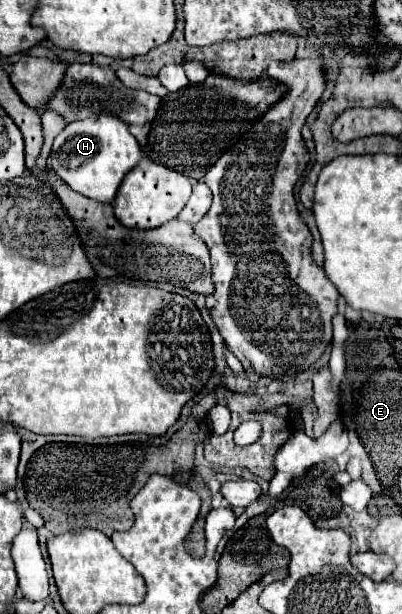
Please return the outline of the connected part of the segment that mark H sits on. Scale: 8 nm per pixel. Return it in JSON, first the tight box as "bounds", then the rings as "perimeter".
{"bounds":[47,115,141,203],"perimeter":[[[99,115],[67,123],[67,127],[53,141],[47,167],[73,191],[99,203],[113,203],[123,177],[137,165],[139,159],[141,147],[127,131],[127,125],[113,115]]]}

